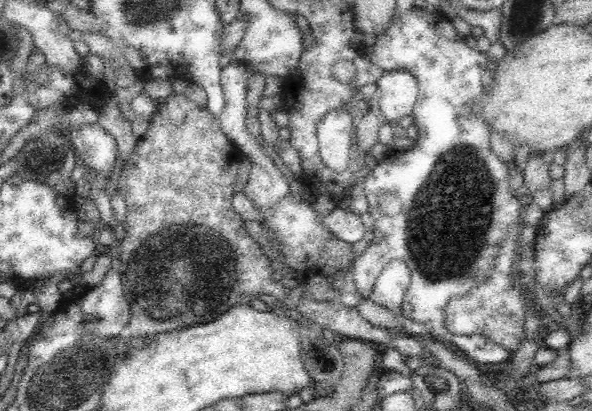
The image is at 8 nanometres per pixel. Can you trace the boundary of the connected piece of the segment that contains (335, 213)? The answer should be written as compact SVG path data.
M335 207L321 216L323 225L334 235L339 244L352 246L364 237L366 232L360 215L347 209Z

